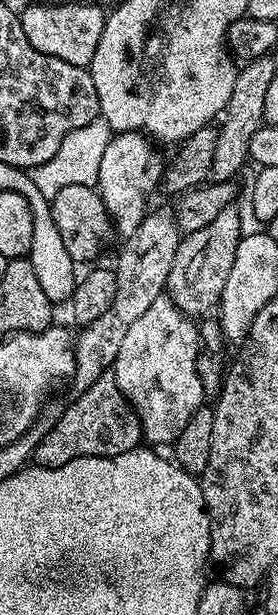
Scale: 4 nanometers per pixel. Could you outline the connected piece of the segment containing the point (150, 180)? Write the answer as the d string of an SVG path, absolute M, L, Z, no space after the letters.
M143 132L118 133L109 139L98 170L98 192L117 234L127 239L138 231L145 214L149 212L148 196L161 184L165 162L156 154L157 146Z

